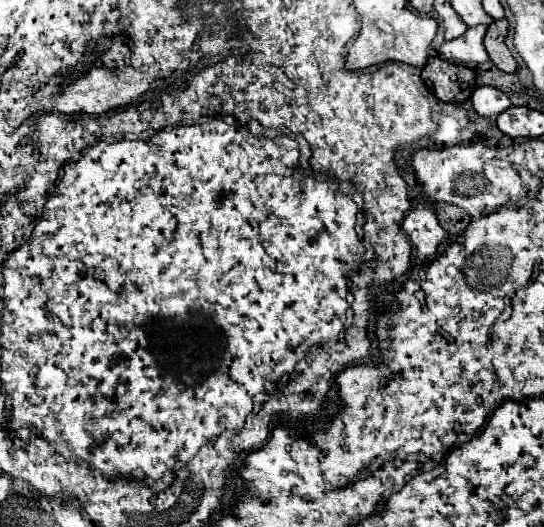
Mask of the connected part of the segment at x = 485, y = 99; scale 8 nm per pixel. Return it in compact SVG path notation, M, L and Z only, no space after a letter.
M493 86L477 88L471 96L471 102L473 102L473 108L477 110L477 114L481 114L485 118L495 118L511 106L507 94L503 94L501 90L497 90Z

